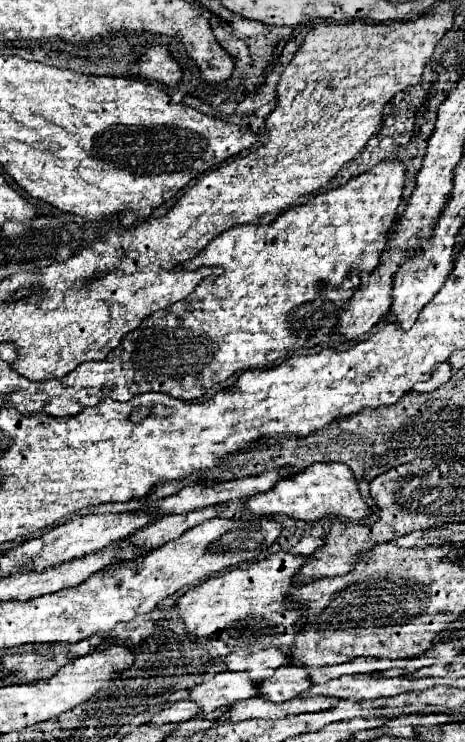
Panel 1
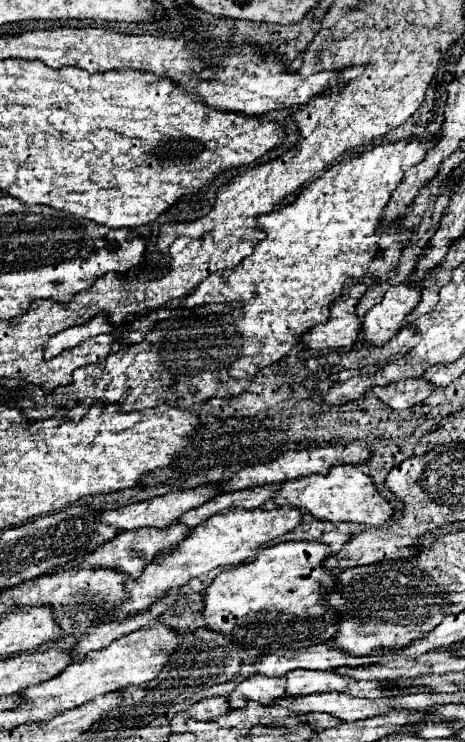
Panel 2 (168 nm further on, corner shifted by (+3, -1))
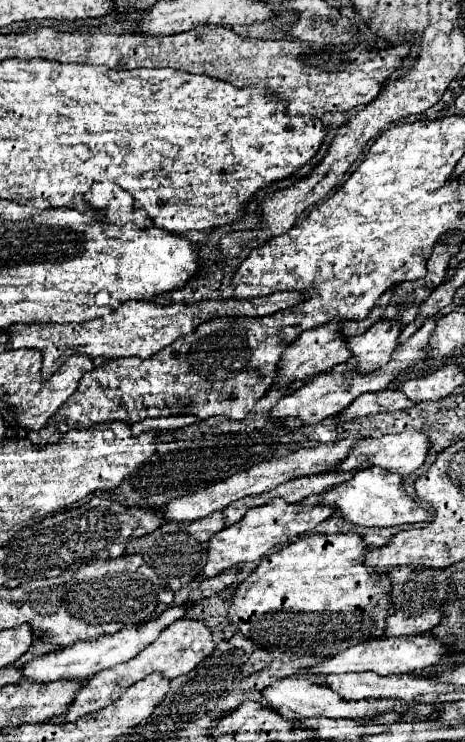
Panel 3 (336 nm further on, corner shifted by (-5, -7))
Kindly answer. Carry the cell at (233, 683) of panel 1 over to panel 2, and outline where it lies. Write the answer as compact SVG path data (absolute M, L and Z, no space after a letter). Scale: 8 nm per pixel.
M253 675L237 685L237 689L229 697L229 705L233 709L243 709L249 701L255 701L259 705L273 705L281 697L287 697L285 677Z

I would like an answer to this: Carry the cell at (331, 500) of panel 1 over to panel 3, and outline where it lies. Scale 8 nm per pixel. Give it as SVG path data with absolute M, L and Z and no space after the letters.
M379 467L359 469L353 479L327 489L321 495L311 495L301 501L301 505L329 505L337 509L347 523L363 525L363 527L401 527L401 525L415 525L427 521L427 509L423 509L417 501L413 501L403 485L401 475L389 475Z

